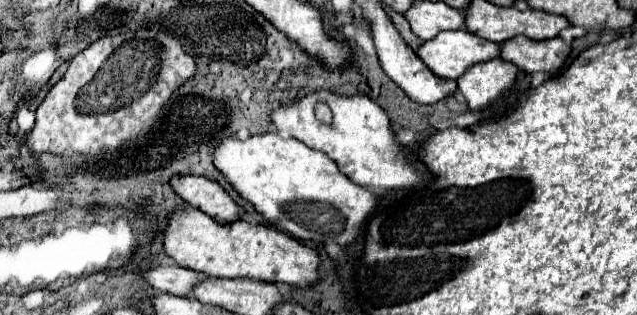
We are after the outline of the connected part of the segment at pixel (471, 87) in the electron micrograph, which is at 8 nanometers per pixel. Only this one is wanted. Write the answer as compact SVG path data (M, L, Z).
M493 59L469 67L457 79L457 89L465 95L471 111L483 111L503 99L517 81L519 69L503 59Z

